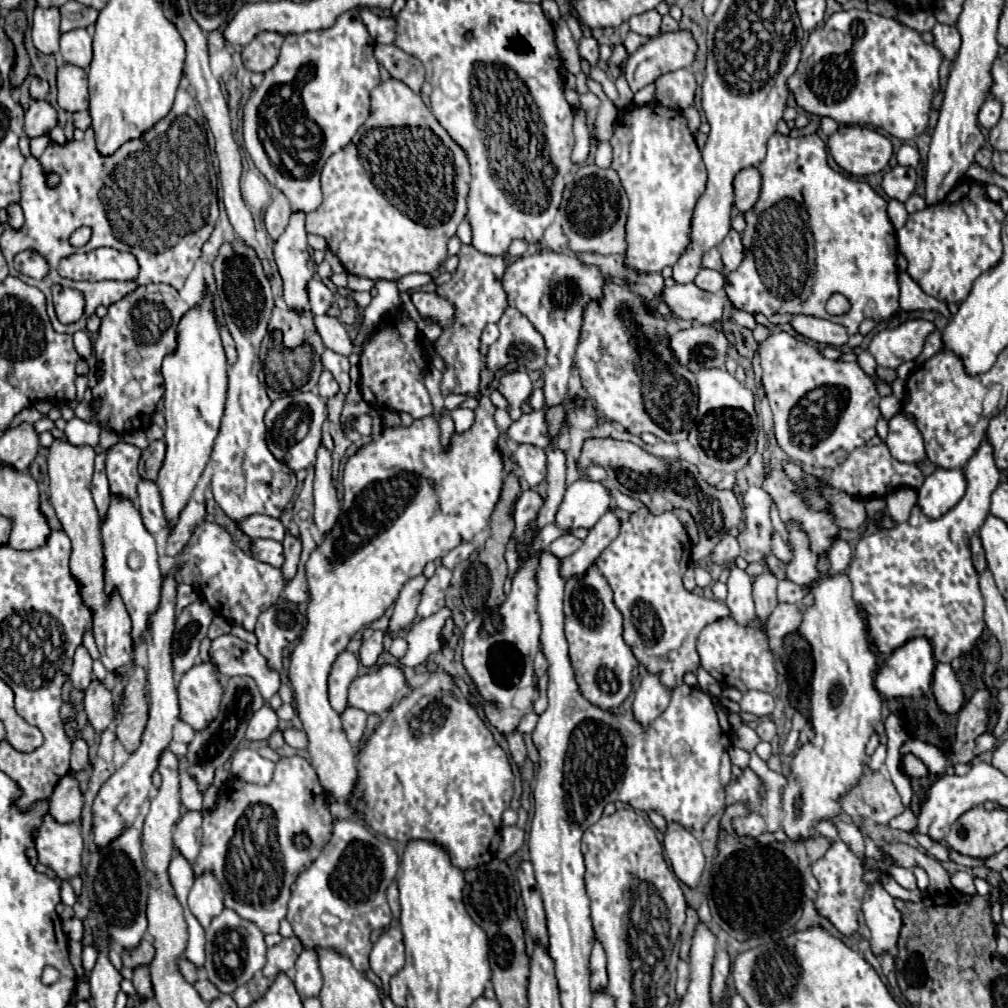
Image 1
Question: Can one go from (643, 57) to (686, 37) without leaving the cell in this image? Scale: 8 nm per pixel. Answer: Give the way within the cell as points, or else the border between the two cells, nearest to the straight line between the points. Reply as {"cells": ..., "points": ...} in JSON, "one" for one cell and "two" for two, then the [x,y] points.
{"cells":"one","points":[[662,40]]}

